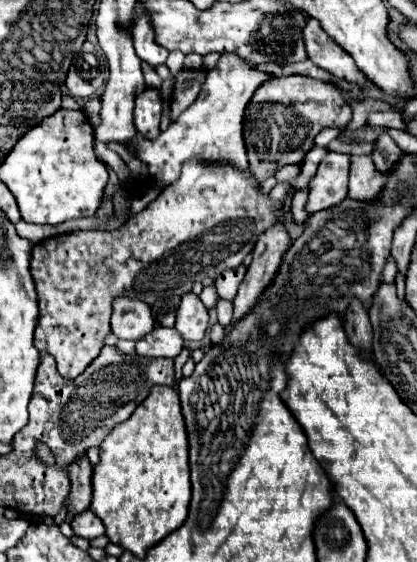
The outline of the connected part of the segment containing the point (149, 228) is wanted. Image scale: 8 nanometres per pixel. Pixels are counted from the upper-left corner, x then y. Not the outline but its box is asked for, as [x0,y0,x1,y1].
[31,158,305,380]

